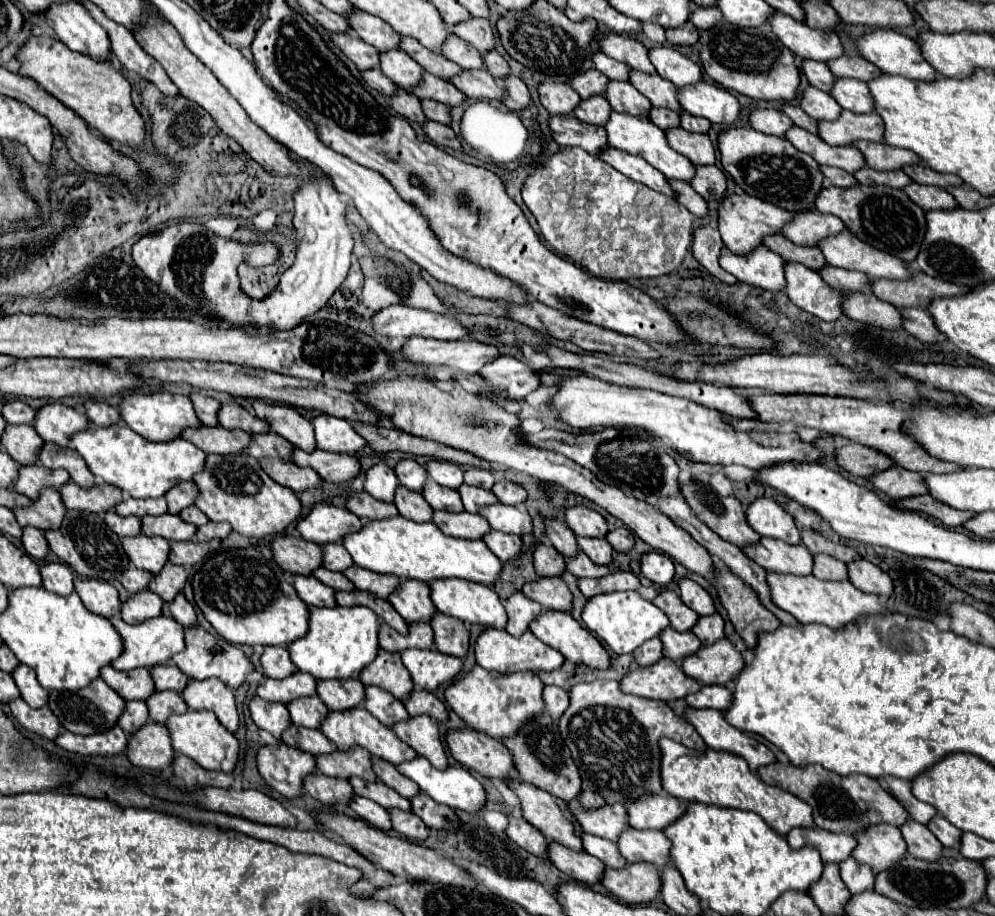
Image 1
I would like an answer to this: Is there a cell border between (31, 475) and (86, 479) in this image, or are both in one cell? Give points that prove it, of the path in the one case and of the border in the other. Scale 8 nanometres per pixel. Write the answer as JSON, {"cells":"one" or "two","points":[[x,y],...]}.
{"cells":"two","points":[[40,462],[43,466],[46,466],[51,470],[66,470],[71,475],[71,481]]}

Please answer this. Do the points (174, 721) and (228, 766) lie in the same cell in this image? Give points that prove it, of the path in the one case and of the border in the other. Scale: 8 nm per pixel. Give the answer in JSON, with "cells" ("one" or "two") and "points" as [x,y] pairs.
{"cells":"one","points":[[185,727],[202,731],[234,744]]}

